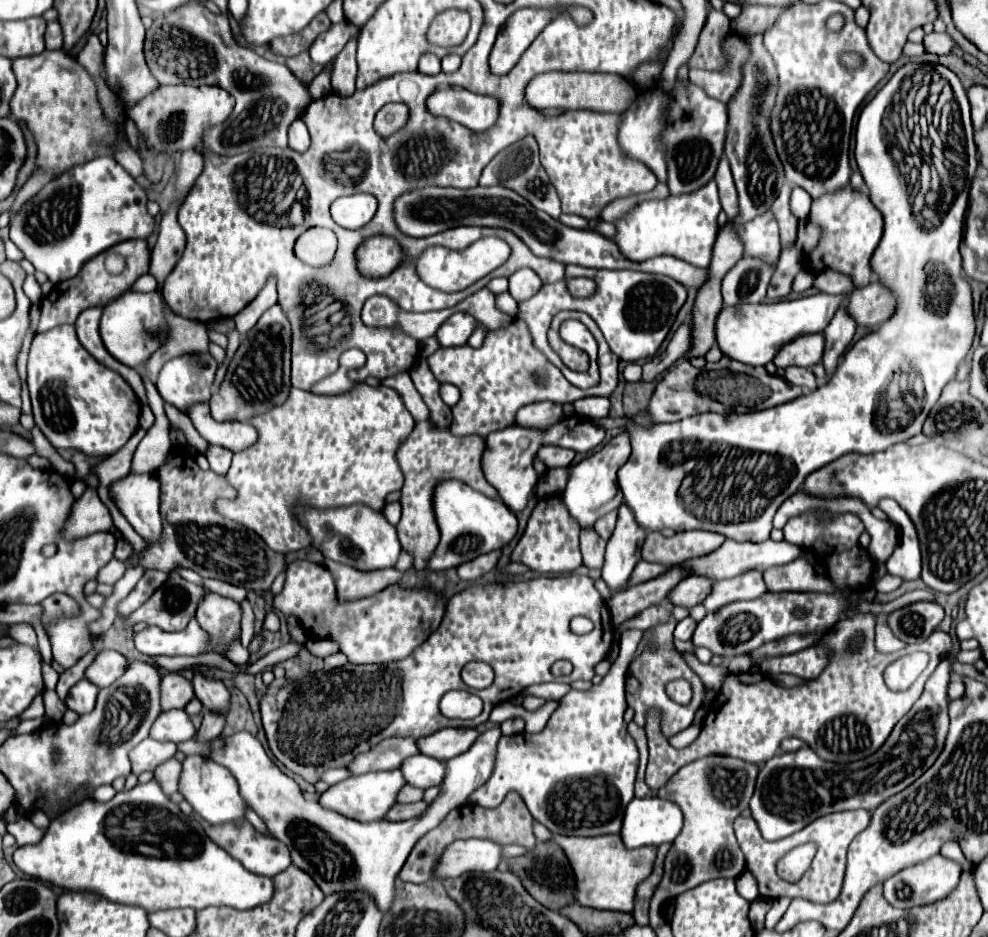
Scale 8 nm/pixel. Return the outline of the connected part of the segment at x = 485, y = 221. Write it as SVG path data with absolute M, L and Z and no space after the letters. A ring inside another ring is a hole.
M502 185L494 187L474 187L474 189L442 189L442 187L424 187L416 191L408 191L396 199L394 205L394 217L402 233L412 237L428 237L436 235L440 231L460 227L460 225L478 225L478 227L500 227L512 231L516 237L520 237L528 249L538 257L548 257L554 261L560 261L564 265L574 263L582 267L596 267L596 269L634 269L634 271L646 271L646 273L662 273L676 281L680 281L684 287L700 287L706 273L702 269L692 267L676 257L656 257L650 261L628 261L618 245L596 233L586 229L572 229L562 225L558 219L552 219L548 213L534 209L524 197L518 193L512 193L504 189Z

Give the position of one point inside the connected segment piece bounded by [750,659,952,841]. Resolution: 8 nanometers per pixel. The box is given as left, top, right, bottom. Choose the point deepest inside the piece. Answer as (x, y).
(793, 789)

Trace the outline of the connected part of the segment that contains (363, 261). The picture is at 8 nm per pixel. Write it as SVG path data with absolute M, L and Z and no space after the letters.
M374 235L356 249L356 267L362 277L380 279L400 267L404 253L400 243L390 235Z

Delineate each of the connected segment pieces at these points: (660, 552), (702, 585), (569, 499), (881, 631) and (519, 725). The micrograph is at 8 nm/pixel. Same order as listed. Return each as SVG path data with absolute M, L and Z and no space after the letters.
M684 531L672 537L660 533L648 533L642 545L642 559L652 563L680 563L688 557L700 557L716 551L724 543L724 537L708 531Z
M686 577L670 591L670 603L674 607L692 609L694 605L704 601L710 587L712 581L708 581L706 577Z
M624 431L616 437L612 437L600 451L582 459L580 463L574 463L568 467L568 483L562 493L562 499L568 507L568 511L572 513L572 517L576 517L582 527L594 525L596 517L620 507L622 499L614 499L614 495L618 493L616 471L630 457L630 451L632 451L630 449L630 433Z
M882 613L882 615L878 617L878 625L876 625L876 647L878 647L880 651L884 651L884 653L888 653L888 651L898 651L898 649L902 649L902 647L906 645L904 641L900 641L900 639L888 629L886 617L888 617L888 613Z
M508 719L500 725L500 729L502 729L502 735L516 735L516 733L524 731L524 721L522 719Z

